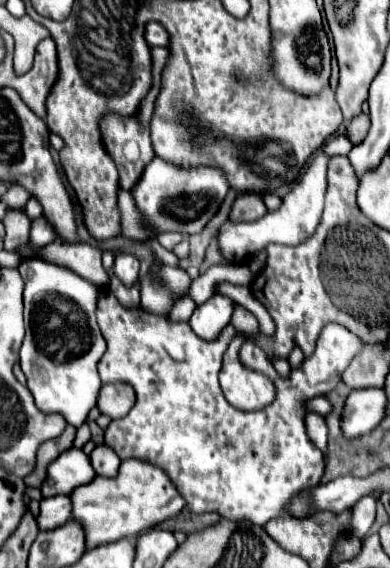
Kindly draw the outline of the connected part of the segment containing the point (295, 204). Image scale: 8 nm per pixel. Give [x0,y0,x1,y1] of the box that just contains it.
[219,150,329,264]

